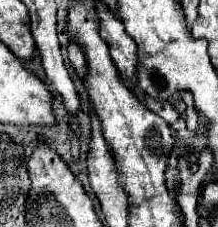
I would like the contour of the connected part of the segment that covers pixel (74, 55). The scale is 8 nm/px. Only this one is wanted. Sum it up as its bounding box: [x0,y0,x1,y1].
[67,42,87,76]

